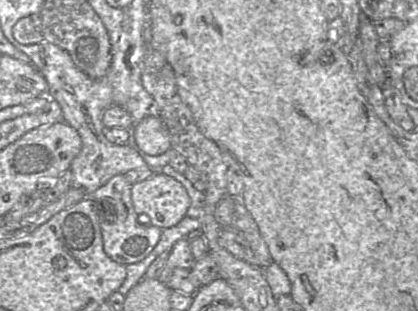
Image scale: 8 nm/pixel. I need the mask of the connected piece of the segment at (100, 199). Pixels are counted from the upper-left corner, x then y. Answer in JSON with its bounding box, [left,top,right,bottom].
[91,174,162,266]

